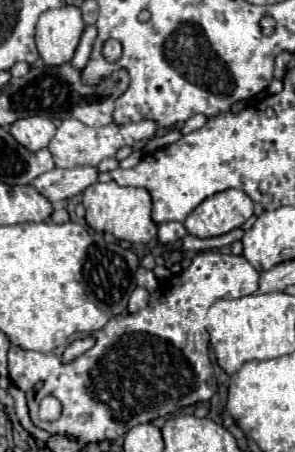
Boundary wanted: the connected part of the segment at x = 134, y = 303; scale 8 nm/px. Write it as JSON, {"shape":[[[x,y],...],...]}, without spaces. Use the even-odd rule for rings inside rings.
{"shape":[[[135,288],[131,298],[129,298],[129,312],[139,312],[141,308],[147,306],[147,300],[149,300],[149,292],[145,288]]]}

